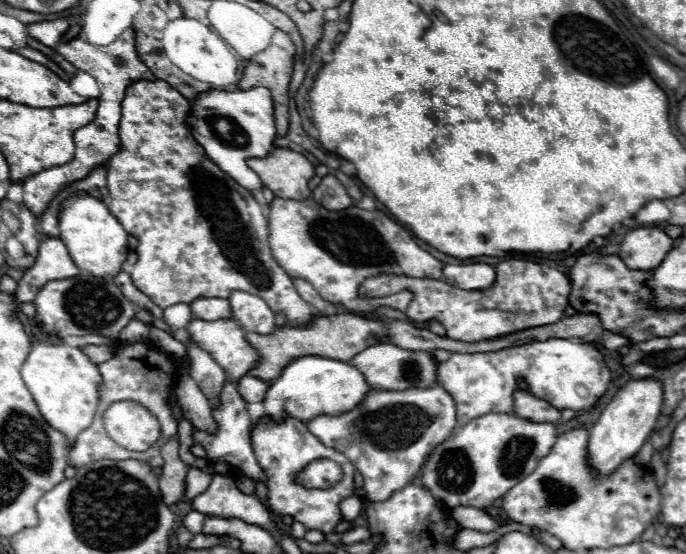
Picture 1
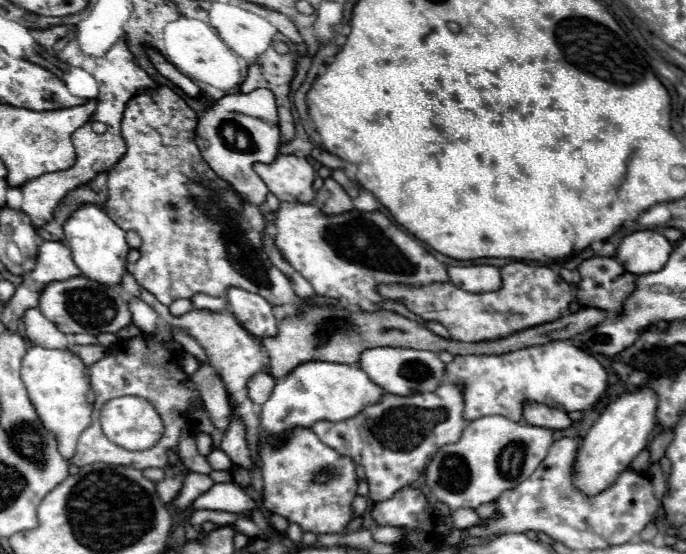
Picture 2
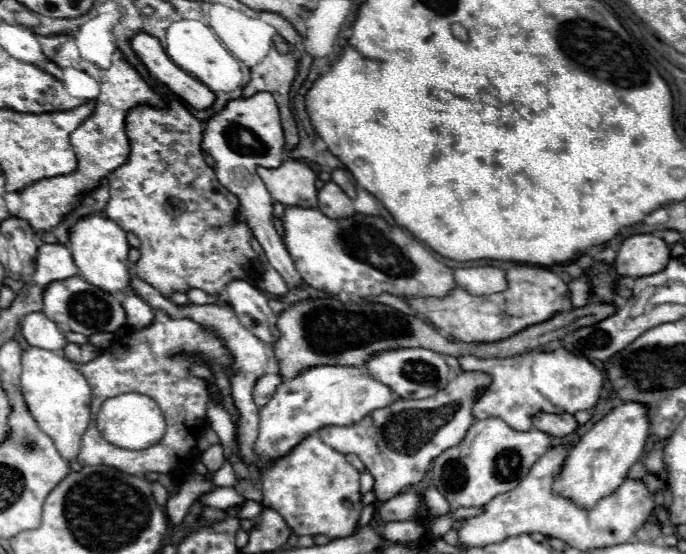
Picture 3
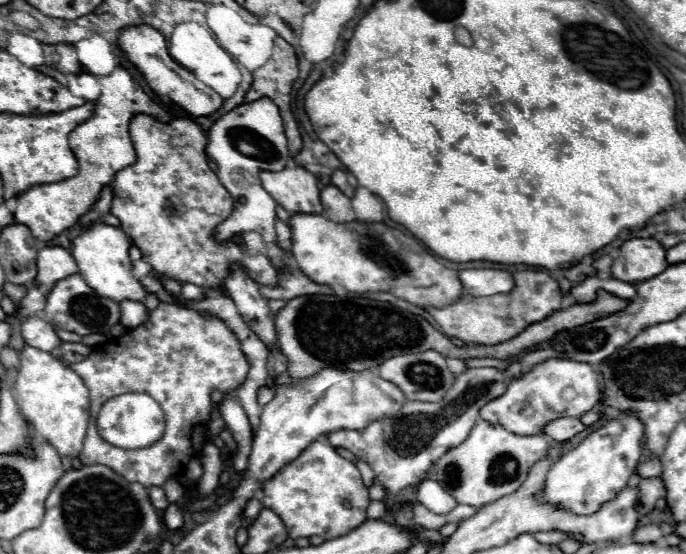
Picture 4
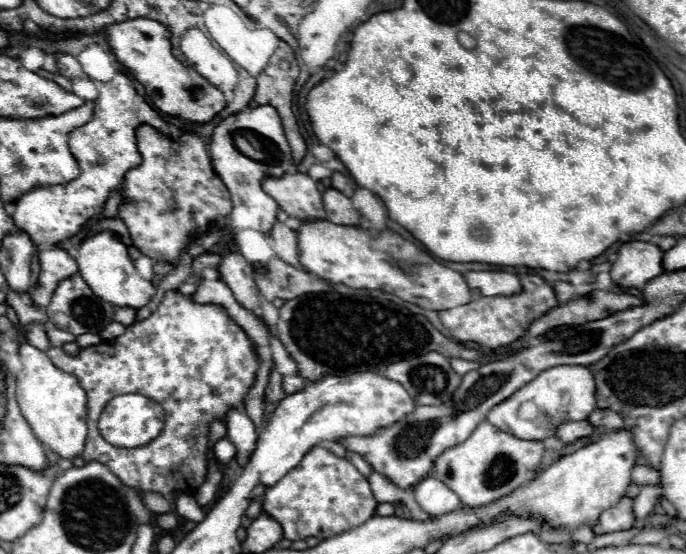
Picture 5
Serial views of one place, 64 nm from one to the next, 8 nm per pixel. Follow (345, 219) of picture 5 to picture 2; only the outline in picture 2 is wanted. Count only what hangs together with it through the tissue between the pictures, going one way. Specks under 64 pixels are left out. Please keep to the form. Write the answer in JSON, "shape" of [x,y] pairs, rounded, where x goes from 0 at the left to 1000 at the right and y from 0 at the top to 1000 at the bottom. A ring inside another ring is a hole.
{"shape":[[[475,321],[472,325],[472,336],[461,347],[461,357],[458,357],[458,368],[478,390],[487,390],[487,386],[501,386],[501,383],[510,383],[516,372],[513,372],[513,361],[510,354],[499,343],[499,336],[484,325],[484,321]]]}

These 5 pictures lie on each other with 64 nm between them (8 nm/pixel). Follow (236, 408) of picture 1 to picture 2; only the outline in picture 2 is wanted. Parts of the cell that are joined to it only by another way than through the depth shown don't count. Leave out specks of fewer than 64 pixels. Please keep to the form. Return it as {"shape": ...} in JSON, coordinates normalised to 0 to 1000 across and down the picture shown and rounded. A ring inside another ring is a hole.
{"shape":[[[338,747],[338,762],[332,780],[324,791],[321,809],[338,827],[341,838],[356,841],[356,845],[367,845],[367,827],[362,816],[362,801],[359,801],[359,783],[356,783],[356,769],[344,758],[344,751]]]}

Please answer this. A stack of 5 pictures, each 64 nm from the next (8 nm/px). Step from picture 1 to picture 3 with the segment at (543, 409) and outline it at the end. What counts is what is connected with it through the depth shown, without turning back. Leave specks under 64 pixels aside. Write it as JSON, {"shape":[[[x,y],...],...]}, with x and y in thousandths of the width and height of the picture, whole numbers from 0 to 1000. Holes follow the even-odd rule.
{"shape":[[[784,747],[778,755],[778,773],[799,780],[802,787],[822,791],[843,773],[843,762],[834,747]]]}

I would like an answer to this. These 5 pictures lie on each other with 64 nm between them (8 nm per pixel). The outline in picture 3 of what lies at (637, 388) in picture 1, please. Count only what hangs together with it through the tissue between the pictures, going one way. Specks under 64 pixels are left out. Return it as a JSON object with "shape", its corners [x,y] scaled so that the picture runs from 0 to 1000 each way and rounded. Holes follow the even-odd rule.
{"shape":[[[910,726],[866,765],[848,794],[828,816],[822,838],[816,841],[810,866],[805,870],[805,888],[834,903],[845,917],[866,917],[872,903],[895,892],[904,874],[915,863],[915,848],[933,830],[939,801],[945,794],[945,755],[942,733],[927,726]]]}

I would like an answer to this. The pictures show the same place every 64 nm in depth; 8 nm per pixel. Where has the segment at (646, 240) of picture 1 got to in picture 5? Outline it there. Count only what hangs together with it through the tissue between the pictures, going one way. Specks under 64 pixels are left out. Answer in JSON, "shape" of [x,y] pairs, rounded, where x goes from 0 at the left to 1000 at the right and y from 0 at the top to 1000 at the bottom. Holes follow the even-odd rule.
{"shape":[[[921,433],[907,440],[889,498],[907,520],[939,520],[965,491],[965,451],[948,437]]]}

